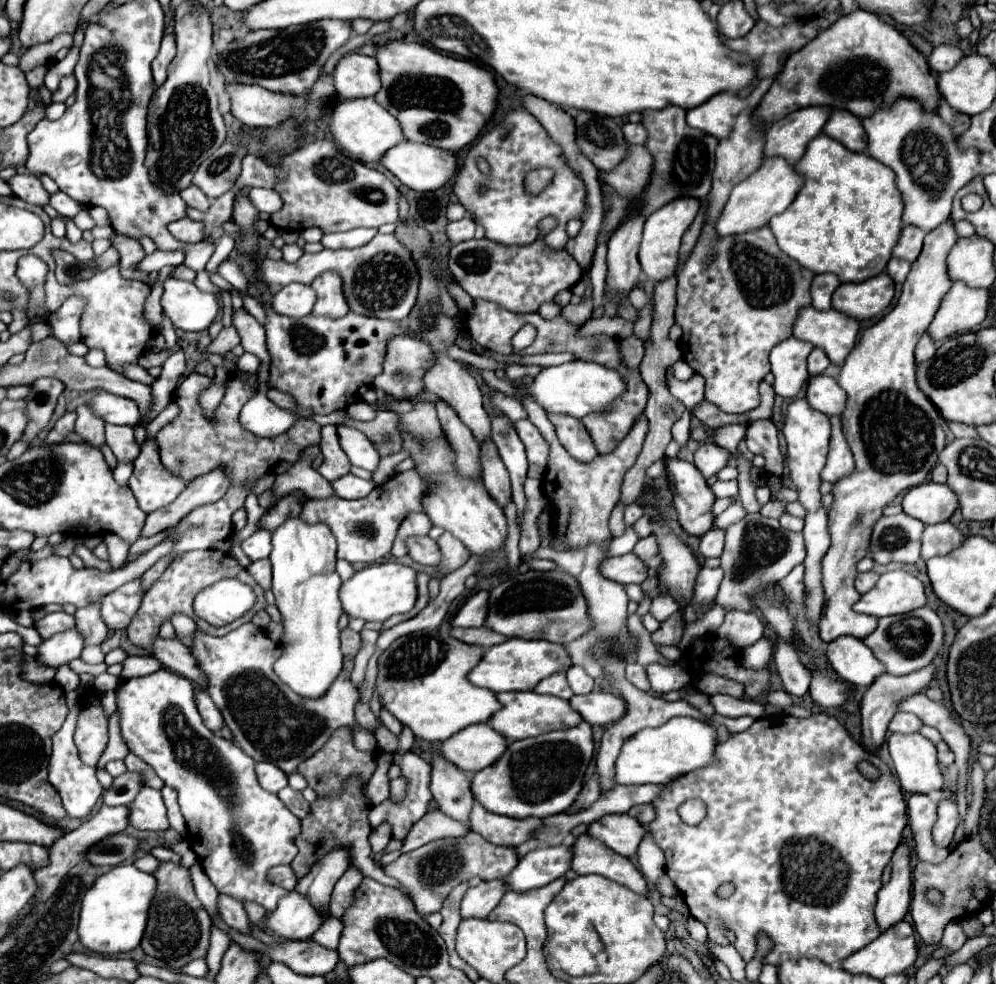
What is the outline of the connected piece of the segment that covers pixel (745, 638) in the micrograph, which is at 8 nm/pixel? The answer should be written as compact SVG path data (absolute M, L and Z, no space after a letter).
M727 612L715 636L727 640L735 650L743 650L763 636L763 624L755 612Z

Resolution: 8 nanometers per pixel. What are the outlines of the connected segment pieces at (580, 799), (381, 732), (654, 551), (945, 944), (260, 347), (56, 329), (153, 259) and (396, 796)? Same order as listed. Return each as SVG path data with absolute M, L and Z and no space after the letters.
M593 774L591 780L585 784L585 790L577 796L575 804L567 810L567 814L575 814L575 812L581 812L581 810L589 808L593 802L599 800L599 796L601 796L601 792L599 792L599 780L597 780L597 774Z
M383 724L381 728L377 728L377 744L379 748L397 748L399 746L399 738L395 734L391 734Z
M647 536L647 538L641 538L633 550L637 556L641 556L641 560L645 560L647 566L659 570L661 568L661 556L659 556L659 546L657 546L657 540L655 536Z
M955 919L945 927L939 948L947 948L955 952L963 946L966 940L967 938L961 927L961 921Z
M233 310L233 326L241 336L241 346L245 352L255 354L261 362L269 364L269 352L265 348L265 328L245 310Z
M71 298L67 300L57 312L49 316L49 322L53 326L53 336L65 344L75 344L81 342L79 334L79 318L83 314L85 300L81 298Z
M153 252L149 256L145 256L137 266L141 268L141 272L155 272L155 270L161 270L165 266L177 266L183 262L183 252Z
M403 776L391 780L391 800L401 802L405 798L405 792L407 792L407 780Z

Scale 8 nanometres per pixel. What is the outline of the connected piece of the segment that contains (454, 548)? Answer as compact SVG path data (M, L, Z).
M449 532L441 534L439 540L439 550L441 550L441 564L437 566L437 570L433 572L431 578L441 580L443 576L455 572L457 568L461 568L465 564L465 560L469 560L469 550L461 544L461 540L457 540L455 536L451 536Z

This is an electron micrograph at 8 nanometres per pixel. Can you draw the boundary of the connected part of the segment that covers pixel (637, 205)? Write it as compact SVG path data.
M667 106L661 110L643 110L641 112L641 124L647 130L647 140L645 148L649 150L653 158L653 172L649 178L649 184L645 190L629 200L625 196L619 196L609 184L601 184L601 194L609 202L609 210L605 214L605 224L603 224L603 234L605 240L611 238L611 234L619 228L619 224L629 216L629 214L643 214L649 216L657 208L665 206L667 202L675 198L705 198L711 190L711 174L715 166L715 148L717 148L717 138L711 134L703 134L697 128L691 128L685 122L685 110L679 106Z

